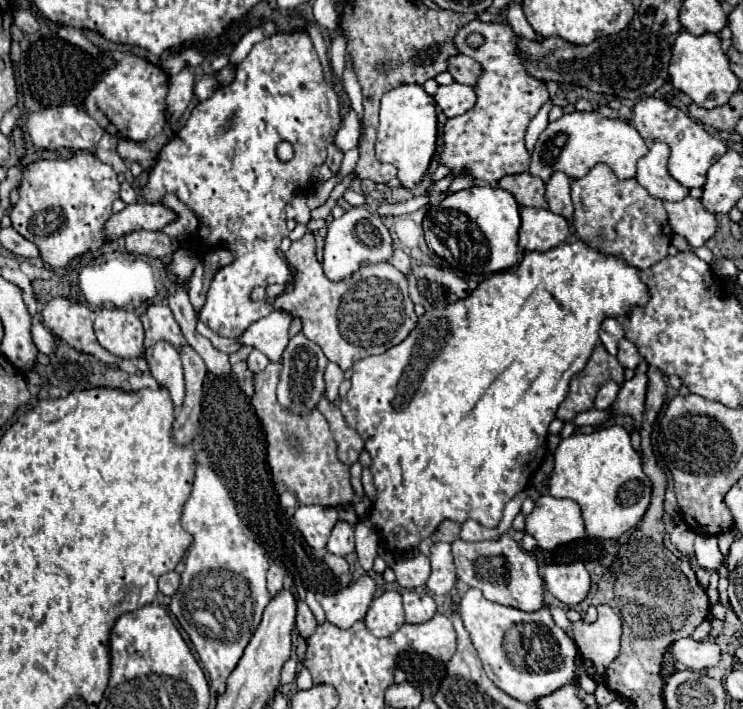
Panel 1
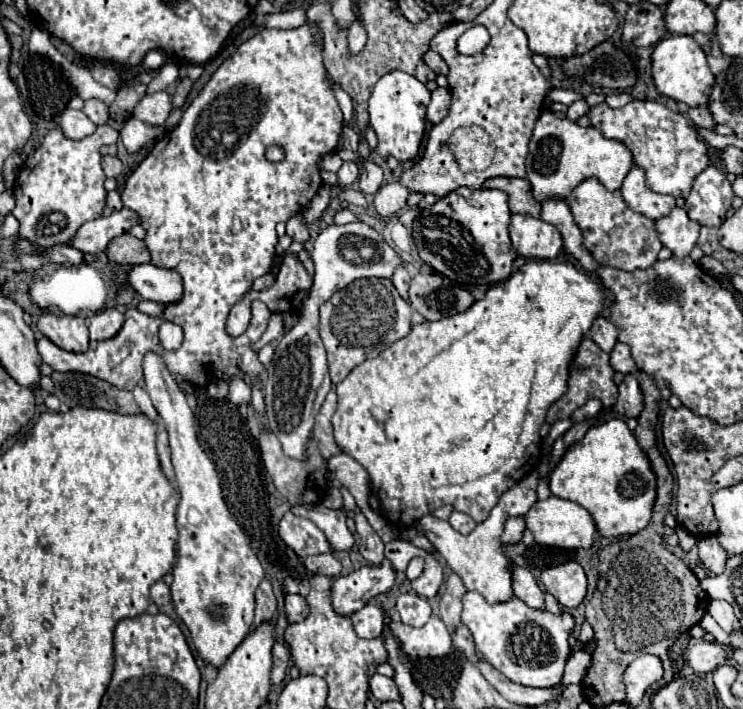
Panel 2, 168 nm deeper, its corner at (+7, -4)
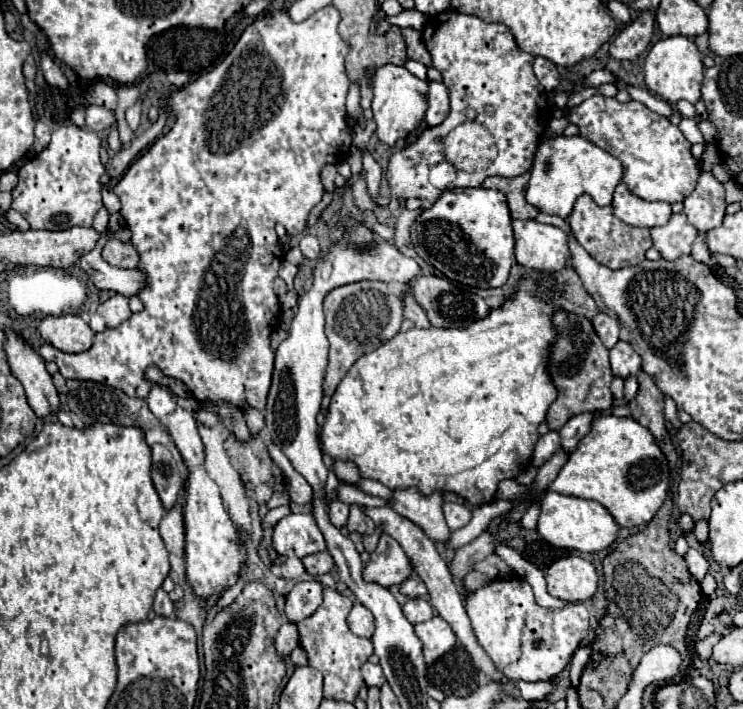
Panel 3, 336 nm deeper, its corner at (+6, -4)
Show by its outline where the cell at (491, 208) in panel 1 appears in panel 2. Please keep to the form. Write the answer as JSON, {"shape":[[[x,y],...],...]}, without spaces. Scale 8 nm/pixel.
{"shape":[[[459,188],[437,200],[431,208],[421,210],[413,222],[413,240],[421,260],[449,280],[461,286],[491,286],[511,274],[515,254],[511,252],[509,222],[511,212],[505,192]]]}

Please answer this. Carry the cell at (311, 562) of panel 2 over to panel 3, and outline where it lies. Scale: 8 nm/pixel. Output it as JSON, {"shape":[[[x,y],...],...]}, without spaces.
{"shape":[[[322,552],[322,554],[310,554],[310,556],[302,558],[302,564],[310,576],[322,576],[332,570],[334,560],[328,552]]]}

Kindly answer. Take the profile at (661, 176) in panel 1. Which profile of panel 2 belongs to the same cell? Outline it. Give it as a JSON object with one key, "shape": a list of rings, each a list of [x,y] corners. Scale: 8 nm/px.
{"shape":[[[633,166],[621,186],[621,192],[623,192],[623,200],[625,204],[651,218],[651,220],[657,220],[657,218],[663,218],[667,216],[673,208],[675,208],[675,198],[669,196],[669,194],[657,194],[653,190],[647,188],[645,184],[645,170],[641,170],[641,166]]]}

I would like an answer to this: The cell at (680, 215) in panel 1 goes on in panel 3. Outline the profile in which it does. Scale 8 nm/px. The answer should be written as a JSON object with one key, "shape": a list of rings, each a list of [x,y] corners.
{"shape":[[[672,214],[666,226],[650,230],[652,246],[662,254],[662,258],[676,260],[684,254],[690,254],[696,232],[698,230],[692,224],[688,224],[686,214]]]}

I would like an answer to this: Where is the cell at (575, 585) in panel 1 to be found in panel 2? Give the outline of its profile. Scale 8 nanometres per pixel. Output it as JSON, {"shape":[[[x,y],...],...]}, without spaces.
{"shape":[[[565,562],[553,566],[541,574],[541,584],[545,592],[553,594],[561,608],[571,610],[579,606],[587,594],[587,578],[577,562]]]}

